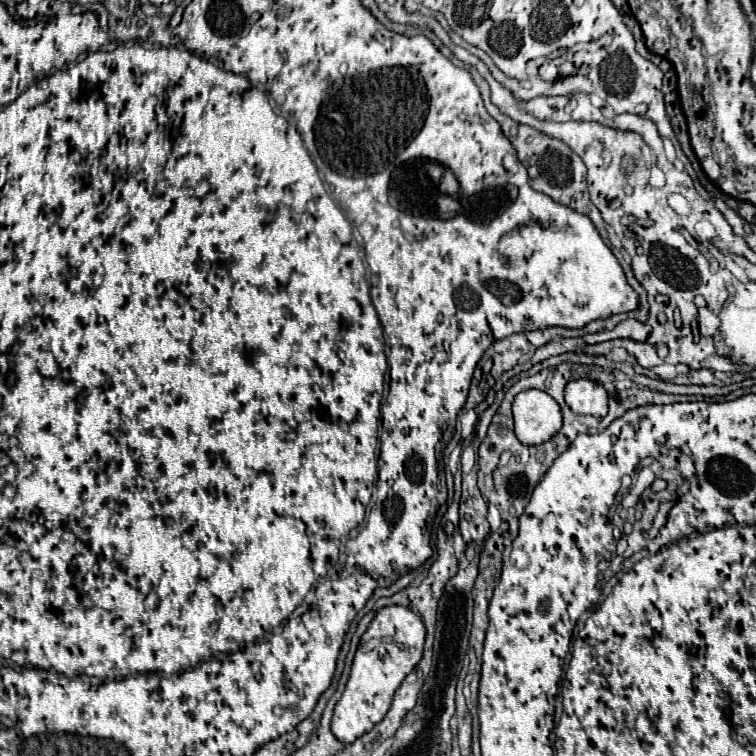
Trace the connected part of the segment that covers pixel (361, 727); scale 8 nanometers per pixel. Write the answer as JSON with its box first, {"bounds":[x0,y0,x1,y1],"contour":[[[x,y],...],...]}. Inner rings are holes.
{"bounds":[331,606,425,742],"contour":[[[383,606],[361,636],[347,686],[331,718],[331,732],[339,742],[355,742],[369,732],[389,710],[393,692],[421,660],[425,640],[423,620],[407,606]]]}

